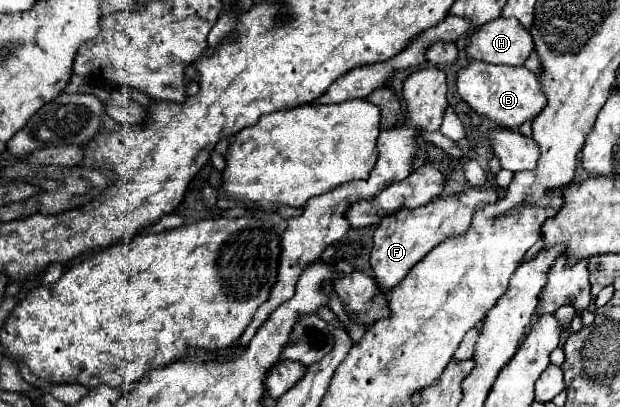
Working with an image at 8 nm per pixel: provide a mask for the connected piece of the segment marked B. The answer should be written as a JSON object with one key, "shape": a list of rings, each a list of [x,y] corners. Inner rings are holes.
{"shape":[[[471,60],[457,74],[457,94],[477,112],[505,128],[519,128],[525,120],[535,118],[547,104],[541,82],[525,66],[495,66],[483,60]]]}

